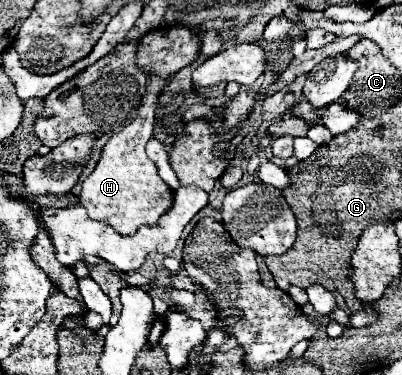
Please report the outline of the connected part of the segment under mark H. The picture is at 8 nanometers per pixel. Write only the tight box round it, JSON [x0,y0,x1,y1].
[80,76,172,234]

